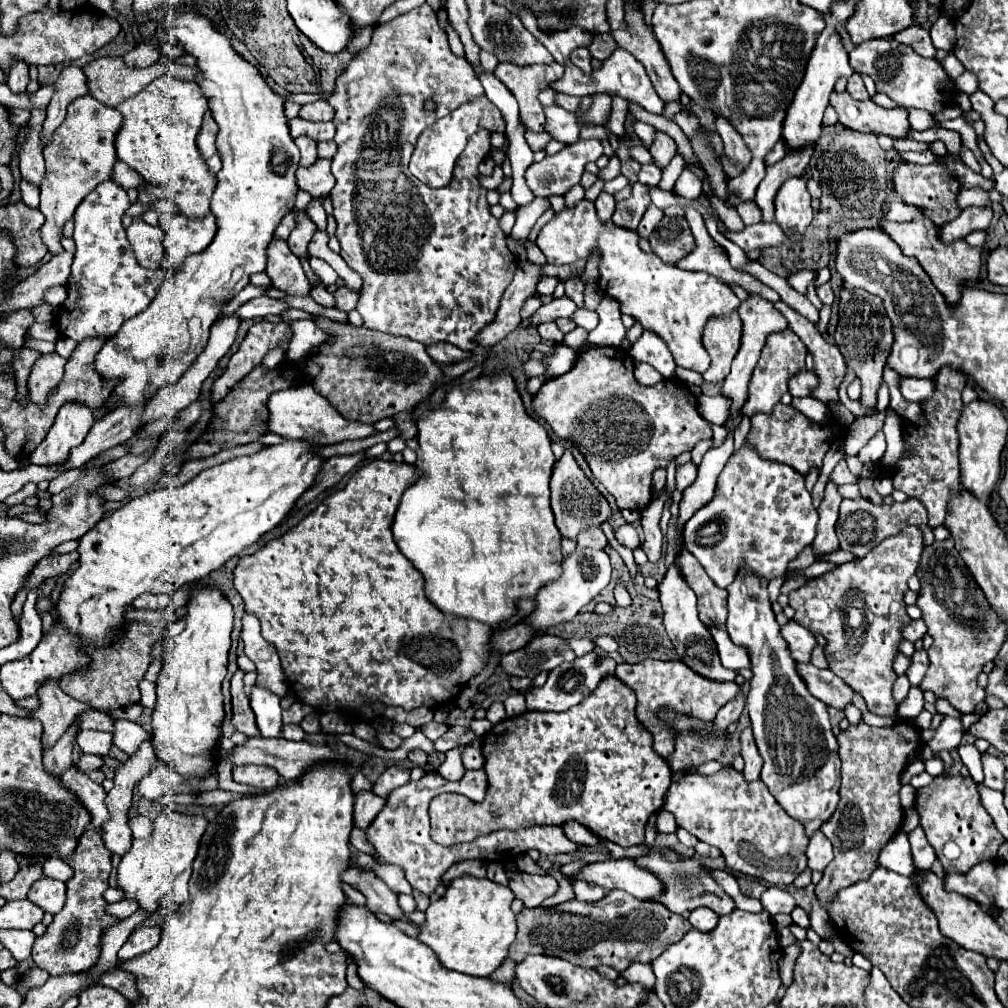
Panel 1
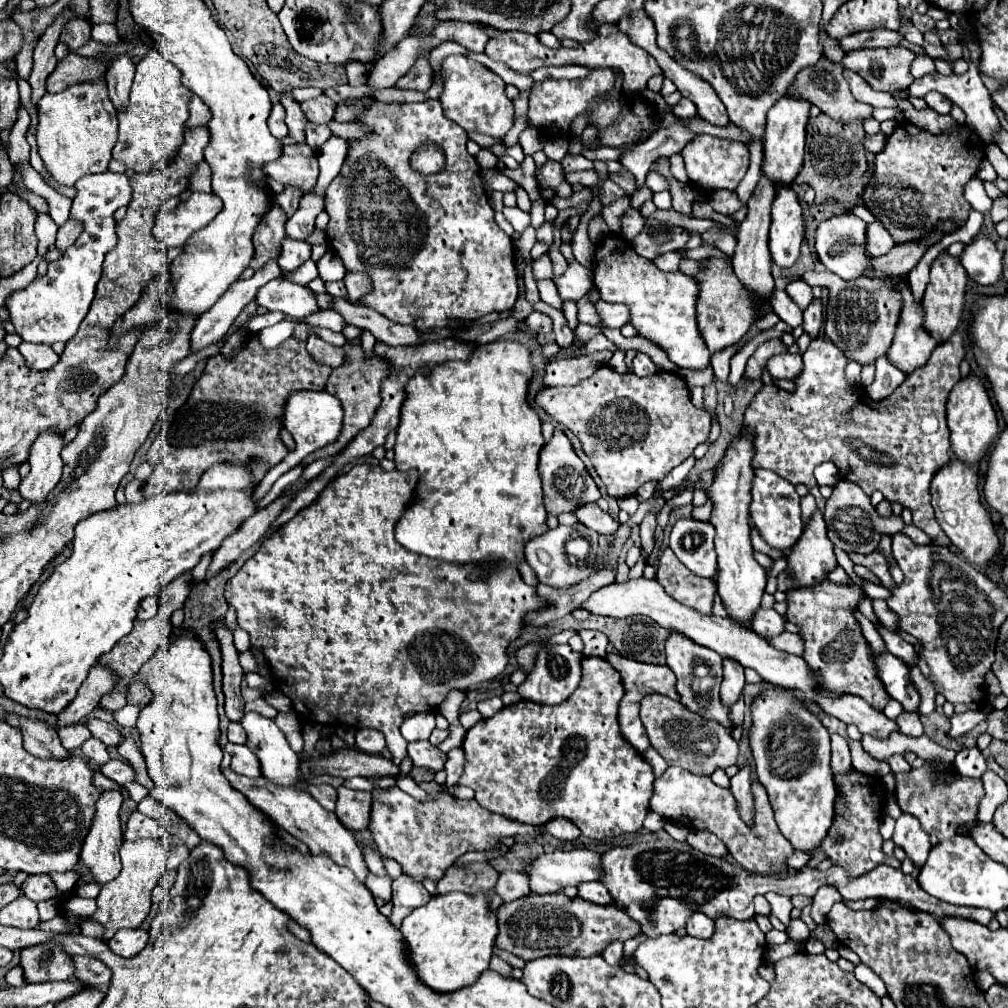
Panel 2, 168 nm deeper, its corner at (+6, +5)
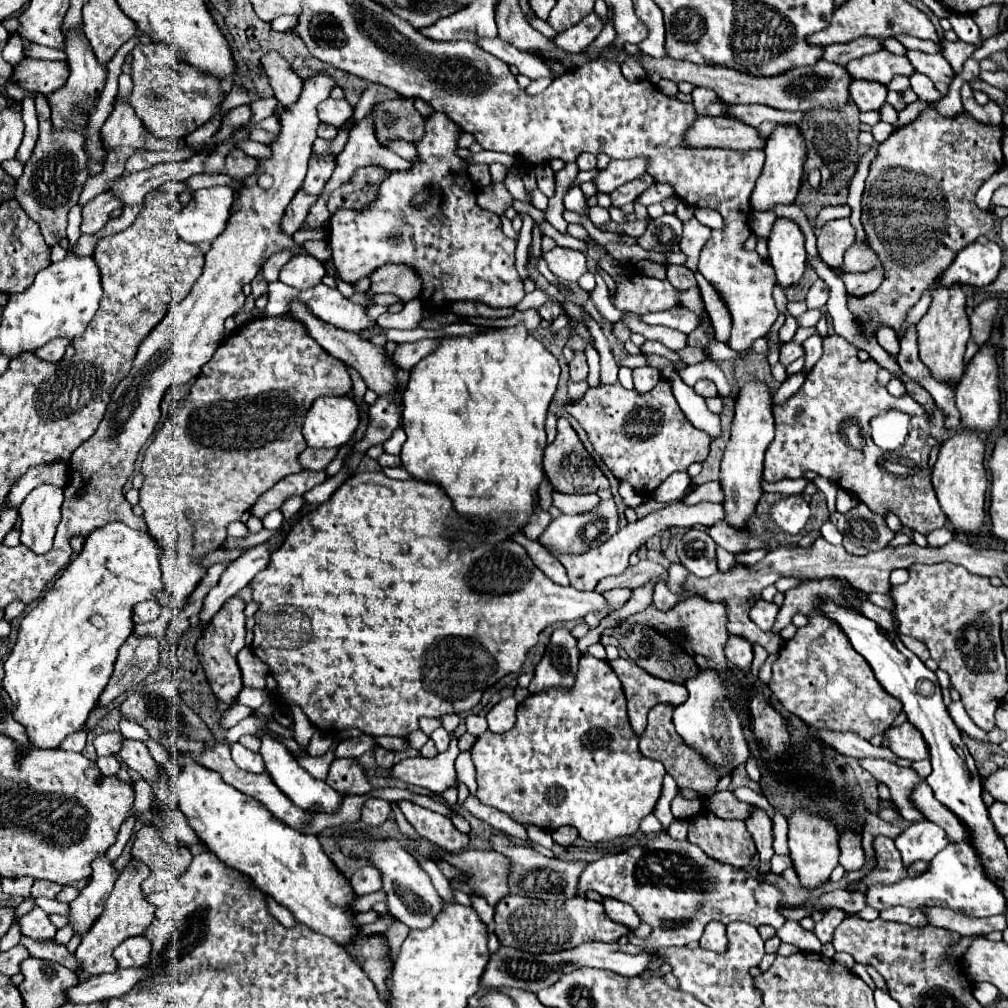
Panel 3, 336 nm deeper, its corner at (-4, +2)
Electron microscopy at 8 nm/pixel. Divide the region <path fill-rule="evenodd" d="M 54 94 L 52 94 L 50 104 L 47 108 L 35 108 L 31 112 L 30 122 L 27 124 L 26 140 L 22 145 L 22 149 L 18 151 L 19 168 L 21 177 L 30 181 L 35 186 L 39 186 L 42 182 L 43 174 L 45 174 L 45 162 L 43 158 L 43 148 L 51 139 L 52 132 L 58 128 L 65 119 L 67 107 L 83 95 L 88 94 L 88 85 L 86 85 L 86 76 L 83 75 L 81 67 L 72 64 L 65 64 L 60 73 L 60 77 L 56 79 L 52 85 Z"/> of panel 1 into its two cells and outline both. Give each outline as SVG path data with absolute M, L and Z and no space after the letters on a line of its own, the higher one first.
M65 64L52 85L54 94L52 94L50 104L47 106L47 115L43 124L43 140L45 144L51 139L52 132L58 128L65 119L67 107L83 95L88 94L88 85L86 85L86 76L83 75L81 67L72 64Z
M45 108L32 110L30 122L26 126L28 131L26 140L22 145L22 149L18 151L21 177L35 186L39 186L43 174L45 174L43 124L46 115L47 110Z

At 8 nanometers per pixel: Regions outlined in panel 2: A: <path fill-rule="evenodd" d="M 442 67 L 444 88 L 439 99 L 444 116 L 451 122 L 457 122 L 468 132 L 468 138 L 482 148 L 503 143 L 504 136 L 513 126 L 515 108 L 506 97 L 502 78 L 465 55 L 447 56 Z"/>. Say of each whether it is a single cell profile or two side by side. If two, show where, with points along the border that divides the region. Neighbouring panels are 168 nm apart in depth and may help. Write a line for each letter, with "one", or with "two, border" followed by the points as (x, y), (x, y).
A: two, border (468, 132), (480, 131), (502, 139)

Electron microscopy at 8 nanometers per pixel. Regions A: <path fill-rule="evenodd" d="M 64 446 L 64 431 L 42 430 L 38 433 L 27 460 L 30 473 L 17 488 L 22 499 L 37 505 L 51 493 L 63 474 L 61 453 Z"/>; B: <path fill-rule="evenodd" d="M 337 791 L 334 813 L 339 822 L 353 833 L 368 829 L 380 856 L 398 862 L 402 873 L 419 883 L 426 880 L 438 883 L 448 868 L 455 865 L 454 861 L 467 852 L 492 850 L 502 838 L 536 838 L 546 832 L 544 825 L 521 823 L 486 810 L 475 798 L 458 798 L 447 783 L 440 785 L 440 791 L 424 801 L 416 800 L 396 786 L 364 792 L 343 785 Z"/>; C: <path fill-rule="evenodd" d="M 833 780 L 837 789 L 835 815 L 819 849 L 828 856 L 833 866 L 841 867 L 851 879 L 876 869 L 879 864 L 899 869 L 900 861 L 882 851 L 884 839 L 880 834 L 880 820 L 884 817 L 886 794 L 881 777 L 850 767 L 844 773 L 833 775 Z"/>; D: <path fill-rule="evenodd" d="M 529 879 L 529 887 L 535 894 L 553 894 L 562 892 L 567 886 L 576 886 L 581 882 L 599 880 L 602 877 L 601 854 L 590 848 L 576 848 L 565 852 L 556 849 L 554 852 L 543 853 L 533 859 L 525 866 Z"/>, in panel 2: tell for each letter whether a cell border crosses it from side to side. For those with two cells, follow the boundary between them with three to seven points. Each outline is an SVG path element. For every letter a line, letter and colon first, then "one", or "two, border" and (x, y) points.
A: one
B: two, border (371, 792), (372, 798), (367, 828)
C: one
D: one

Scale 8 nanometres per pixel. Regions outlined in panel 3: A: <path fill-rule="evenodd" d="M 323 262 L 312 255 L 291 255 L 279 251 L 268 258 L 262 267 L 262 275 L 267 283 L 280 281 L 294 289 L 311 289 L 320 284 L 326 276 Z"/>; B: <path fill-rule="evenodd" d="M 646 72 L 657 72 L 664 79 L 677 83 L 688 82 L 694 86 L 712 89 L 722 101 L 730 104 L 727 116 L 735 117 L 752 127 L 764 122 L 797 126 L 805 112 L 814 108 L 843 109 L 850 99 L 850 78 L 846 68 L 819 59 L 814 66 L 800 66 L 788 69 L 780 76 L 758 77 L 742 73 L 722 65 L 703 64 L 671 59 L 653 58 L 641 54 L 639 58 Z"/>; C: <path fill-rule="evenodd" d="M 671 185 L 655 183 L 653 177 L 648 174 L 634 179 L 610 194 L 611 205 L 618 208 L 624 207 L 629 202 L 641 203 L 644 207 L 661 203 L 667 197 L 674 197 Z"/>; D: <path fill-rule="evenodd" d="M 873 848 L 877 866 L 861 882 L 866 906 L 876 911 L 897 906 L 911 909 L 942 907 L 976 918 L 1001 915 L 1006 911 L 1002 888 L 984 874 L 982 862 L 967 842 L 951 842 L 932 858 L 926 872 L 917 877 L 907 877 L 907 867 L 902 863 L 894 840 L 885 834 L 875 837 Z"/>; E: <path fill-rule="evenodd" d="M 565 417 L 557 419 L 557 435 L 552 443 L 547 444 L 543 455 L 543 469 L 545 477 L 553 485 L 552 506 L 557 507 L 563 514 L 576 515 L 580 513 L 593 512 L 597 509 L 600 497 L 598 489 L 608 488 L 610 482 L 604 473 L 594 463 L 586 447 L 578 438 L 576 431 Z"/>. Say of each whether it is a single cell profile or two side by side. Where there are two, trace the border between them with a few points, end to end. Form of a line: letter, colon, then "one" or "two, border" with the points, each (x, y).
A: two, border (293, 256), (279, 270), (278, 279)
B: two, border (730, 104), (761, 103), (772, 108), (804, 112)
C: two, border (654, 183), (643, 189), (634, 198), (635, 201)
D: two, border (906, 877), (890, 884), (875, 883), (863, 890)
E: two, border (554, 490), (567, 493), (596, 493)

